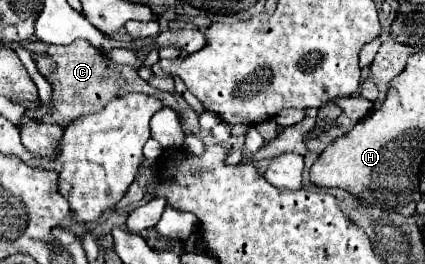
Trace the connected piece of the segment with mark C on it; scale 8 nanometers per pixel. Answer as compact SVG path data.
M78 39L64 47L52 47L52 49L46 49L44 55L48 55L56 63L54 71L46 75L46 81L52 85L52 103L48 106L42 105L38 109L27 109L17 125L19 128L26 119L31 118L54 121L60 127L66 127L70 121L74 121L80 115L100 111L100 107L104 107L110 99L118 95L122 87L128 85L128 81L116 69L106 65L108 57L88 41Z

